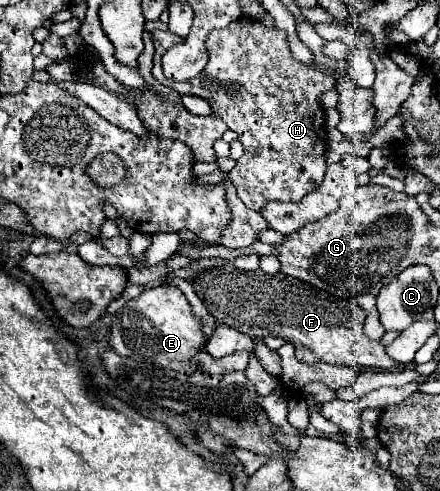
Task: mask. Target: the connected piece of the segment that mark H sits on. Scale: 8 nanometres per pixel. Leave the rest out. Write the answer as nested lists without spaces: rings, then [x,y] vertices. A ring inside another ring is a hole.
[[[241,17],[233,21],[225,29],[217,29],[207,35],[207,49],[209,49],[209,69],[201,71],[197,77],[185,83],[175,83],[165,77],[161,67],[163,53],[183,41],[181,37],[173,35],[171,31],[153,31],[155,43],[155,57],[153,57],[153,75],[163,85],[189,95],[205,97],[211,105],[213,113],[225,121],[225,125],[239,135],[239,141],[245,145],[245,155],[237,161],[237,165],[229,171],[229,177],[237,189],[237,197],[253,211],[261,211],[269,201],[283,201],[283,203],[297,203],[307,193],[315,191],[323,183],[323,175],[327,169],[327,123],[325,123],[325,109],[319,103],[321,93],[335,87],[335,79],[313,65],[305,65],[295,61],[287,33],[277,27],[267,27],[261,21]]]

